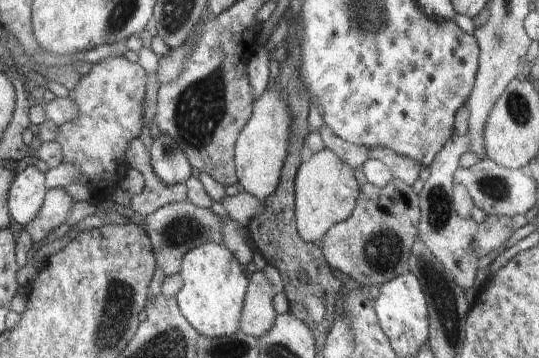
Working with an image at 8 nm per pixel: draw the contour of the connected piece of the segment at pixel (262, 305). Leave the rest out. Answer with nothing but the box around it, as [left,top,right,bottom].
[240,269,278,339]

